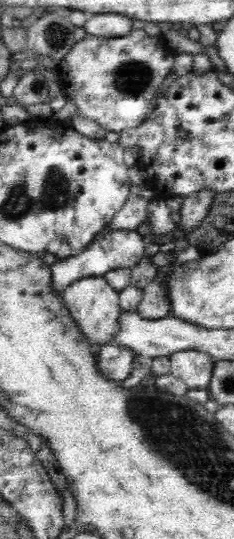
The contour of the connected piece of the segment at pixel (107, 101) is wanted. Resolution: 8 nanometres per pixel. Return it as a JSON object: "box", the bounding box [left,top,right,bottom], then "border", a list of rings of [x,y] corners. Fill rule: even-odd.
{"box":[57,29,176,134],"border":[[[131,29],[123,37],[116,38],[98,38],[87,34],[61,60],[57,74],[58,82],[66,101],[71,101],[75,107],[78,107],[76,113],[95,121],[98,127],[107,132],[120,134],[123,130],[141,125],[150,116],[151,99],[155,97],[159,85],[171,72],[176,54],[168,46],[162,34],[149,36],[143,29]]]}

